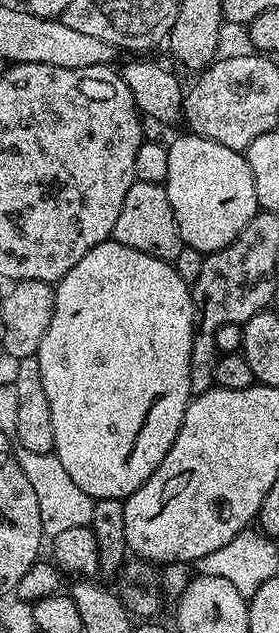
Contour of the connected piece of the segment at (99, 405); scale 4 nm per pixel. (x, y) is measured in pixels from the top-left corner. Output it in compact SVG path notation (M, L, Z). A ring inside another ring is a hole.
M114 238L93 246L93 250L89 250L89 254L85 254L85 258L81 258L81 262L77 262L77 266L69 270L69 274L65 274L57 281L54 289L53 322L49 322L49 330L45 330L45 338L41 338L41 346L37 353L41 370L41 386L45 386L45 398L49 398L49 411L53 413L54 454L61 462L61 466L65 466L69 478L73 478L73 482L77 482L77 486L81 486L81 490L85 490L85 494L89 494L92 500L113 498L124 501L151 477L157 466L161 466L165 454L169 454L181 430L187 405L193 399L191 351L197 327L193 292L181 278L181 274L177 274L174 263L153 258L149 254L141 254L141 250L133 250L129 246L119 244Z

